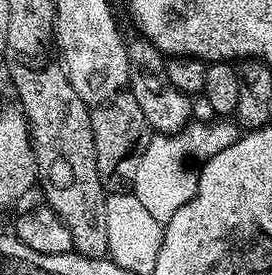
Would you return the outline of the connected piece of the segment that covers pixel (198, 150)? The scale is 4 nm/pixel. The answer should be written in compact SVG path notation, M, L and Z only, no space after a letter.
M193 121L176 135L153 134L146 153L142 153L142 161L138 161L138 173L131 181L131 190L138 201L142 201L150 217L162 225L168 223L170 217L174 217L174 213L178 213L178 209L182 209L182 205L186 205L198 189L198 161L222 153L222 149L234 145L237 138L238 127L232 121Z

